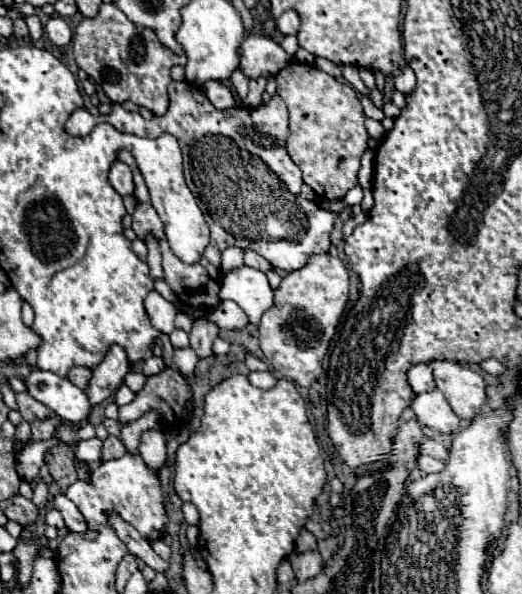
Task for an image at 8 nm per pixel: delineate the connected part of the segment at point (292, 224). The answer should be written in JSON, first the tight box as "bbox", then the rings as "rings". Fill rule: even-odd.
{"bbox":[65,80,341,310],"rings":[[[171,80],[171,104],[165,116],[153,116],[151,120],[143,120],[139,112],[127,112],[121,104],[113,104],[113,110],[107,116],[91,116],[85,108],[75,110],[65,124],[65,130],[73,136],[85,136],[91,132],[93,126],[109,122],[117,130],[131,132],[137,136],[159,138],[161,134],[173,134],[179,140],[183,158],[189,160],[189,170],[193,176],[193,184],[197,188],[195,194],[199,198],[199,206],[203,208],[201,212],[205,214],[205,220],[211,226],[211,242],[203,258],[193,266],[185,264],[171,252],[163,232],[163,222],[159,220],[155,208],[150,204],[149,191],[135,158],[127,150],[121,150],[117,153],[117,160],[129,164],[135,176],[133,196],[139,204],[133,212],[133,230],[141,240],[149,232],[153,232],[159,238],[165,280],[169,280],[171,290],[185,306],[215,310],[221,304],[217,296],[221,288],[221,252],[227,246],[255,250],[265,260],[269,260],[275,270],[285,272],[299,270],[307,264],[309,256],[327,254],[331,250],[329,234],[341,212],[323,210],[315,202],[309,202],[299,196],[303,184],[301,170],[293,164],[283,144],[277,148],[263,150],[239,134],[241,128],[249,124],[259,128],[261,132],[267,132],[277,142],[285,142],[285,136],[289,133],[289,114],[284,101],[279,97],[275,94],[266,105],[252,109],[238,107],[219,110],[207,100],[207,96],[197,84],[189,84],[187,80]],[[321,244],[327,244],[329,250],[321,252]]]}

